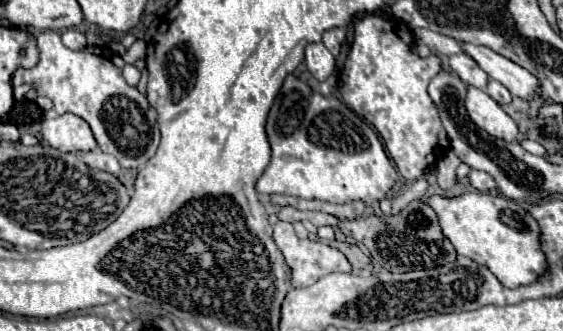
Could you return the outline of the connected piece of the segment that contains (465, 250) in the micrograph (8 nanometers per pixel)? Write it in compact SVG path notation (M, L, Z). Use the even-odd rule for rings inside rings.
M463 192L451 198L433 194L427 198L427 204L435 210L439 226L457 254L485 264L501 284L517 288L535 282L537 276L543 274L545 256L539 250L539 226L533 216L529 222L529 212L525 212L519 202L489 192Z

